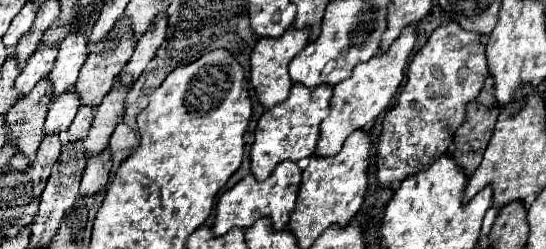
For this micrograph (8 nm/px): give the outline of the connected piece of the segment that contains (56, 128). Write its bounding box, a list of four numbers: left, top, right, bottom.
[45,90,81,142]

